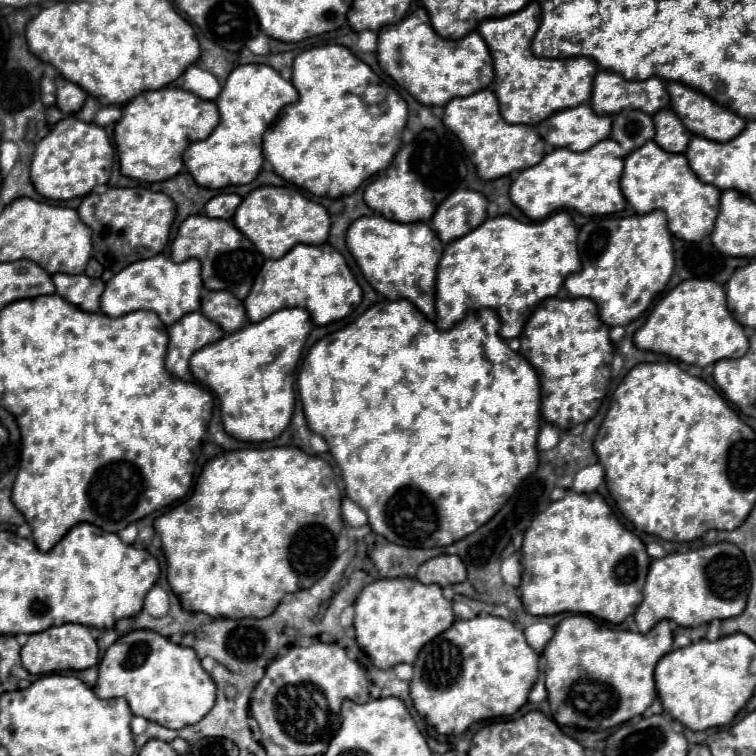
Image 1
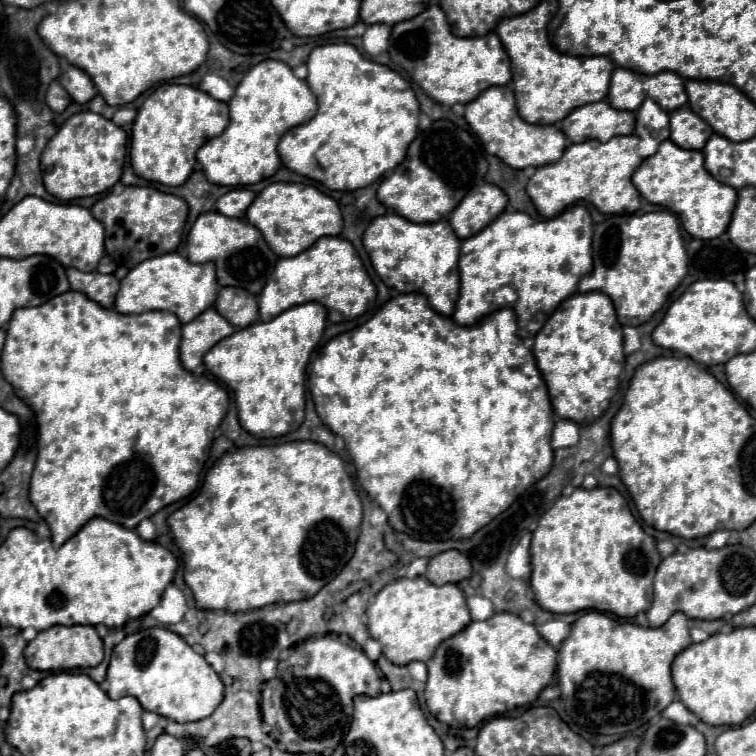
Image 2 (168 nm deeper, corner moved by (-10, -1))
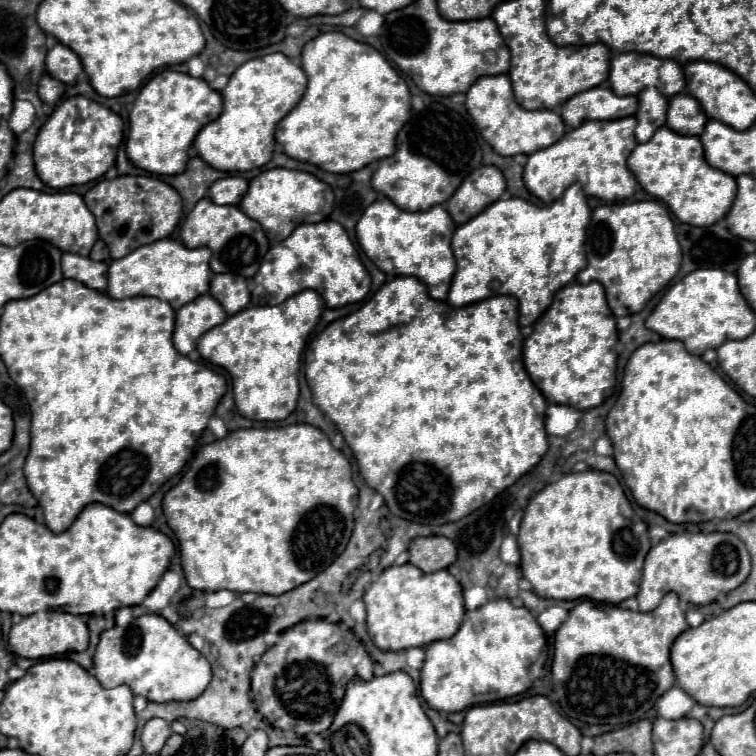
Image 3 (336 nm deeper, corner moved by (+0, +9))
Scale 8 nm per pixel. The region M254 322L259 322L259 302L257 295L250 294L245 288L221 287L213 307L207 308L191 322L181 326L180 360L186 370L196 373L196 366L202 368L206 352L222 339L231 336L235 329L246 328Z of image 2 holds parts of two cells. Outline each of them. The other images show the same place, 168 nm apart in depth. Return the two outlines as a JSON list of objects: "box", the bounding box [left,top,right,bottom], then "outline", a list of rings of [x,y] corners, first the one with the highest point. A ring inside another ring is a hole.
[{"box":[214,287,259,329],"outline":[[[221,287],[214,308],[226,317],[235,329],[246,328],[259,322],[259,302],[257,295],[250,294],[245,288]]]},{"box":[180,308,235,373],"outline":[[[207,308],[191,322],[181,326],[180,360],[186,370],[196,373],[196,366],[202,368],[206,352],[222,339],[231,336],[235,327],[217,308]]]}]

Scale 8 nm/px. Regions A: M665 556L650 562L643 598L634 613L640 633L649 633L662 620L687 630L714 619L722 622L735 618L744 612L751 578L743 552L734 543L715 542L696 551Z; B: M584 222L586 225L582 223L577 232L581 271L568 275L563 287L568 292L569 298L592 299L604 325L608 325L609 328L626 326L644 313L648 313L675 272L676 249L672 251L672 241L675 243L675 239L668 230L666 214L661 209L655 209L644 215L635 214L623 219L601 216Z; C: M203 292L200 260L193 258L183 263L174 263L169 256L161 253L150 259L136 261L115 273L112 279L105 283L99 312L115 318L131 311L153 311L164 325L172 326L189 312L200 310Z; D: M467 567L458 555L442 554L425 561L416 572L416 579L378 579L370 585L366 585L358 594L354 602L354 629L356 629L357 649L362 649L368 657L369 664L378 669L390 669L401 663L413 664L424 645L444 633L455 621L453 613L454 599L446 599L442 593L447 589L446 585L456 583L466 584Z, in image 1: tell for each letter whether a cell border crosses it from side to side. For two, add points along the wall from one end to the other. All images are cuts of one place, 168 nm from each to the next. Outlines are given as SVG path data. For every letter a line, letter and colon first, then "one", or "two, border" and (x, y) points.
A: one
B: one
C: one
D: two, border (416, 579), (424, 583), (438, 584), (444, 590)

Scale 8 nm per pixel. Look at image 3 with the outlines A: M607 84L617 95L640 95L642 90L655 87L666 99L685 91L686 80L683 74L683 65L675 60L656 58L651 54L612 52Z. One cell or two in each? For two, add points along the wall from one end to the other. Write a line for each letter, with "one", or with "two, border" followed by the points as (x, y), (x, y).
A: one

